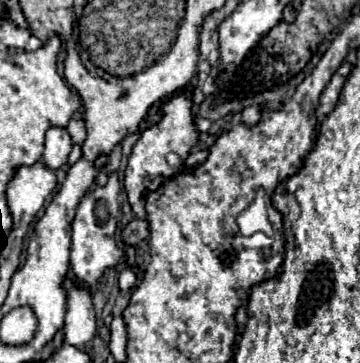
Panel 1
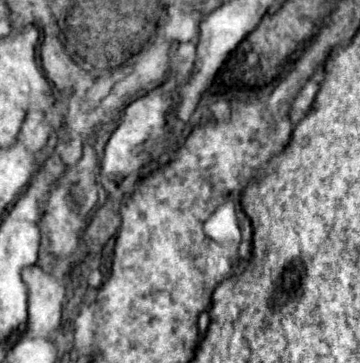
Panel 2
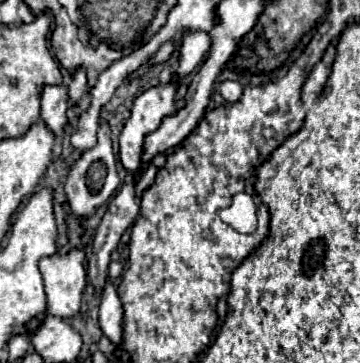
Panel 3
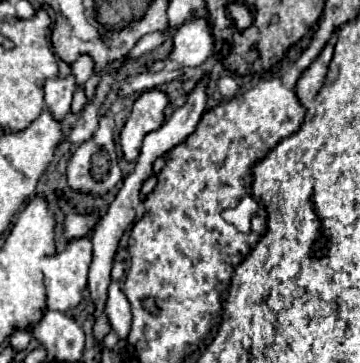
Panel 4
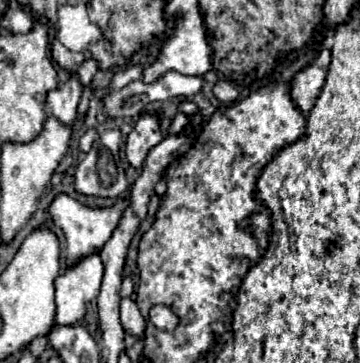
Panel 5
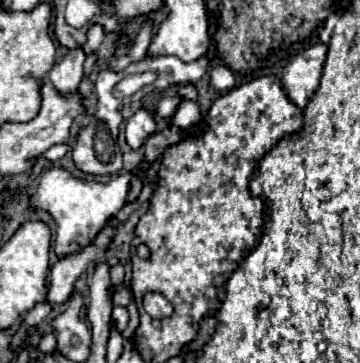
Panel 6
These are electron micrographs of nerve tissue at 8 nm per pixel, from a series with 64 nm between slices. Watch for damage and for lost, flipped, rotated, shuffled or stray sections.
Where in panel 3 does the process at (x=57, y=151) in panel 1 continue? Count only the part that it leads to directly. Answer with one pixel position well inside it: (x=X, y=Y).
(x=53, y=112)

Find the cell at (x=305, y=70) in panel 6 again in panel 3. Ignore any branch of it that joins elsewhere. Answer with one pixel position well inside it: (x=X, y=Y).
(x=320, y=74)

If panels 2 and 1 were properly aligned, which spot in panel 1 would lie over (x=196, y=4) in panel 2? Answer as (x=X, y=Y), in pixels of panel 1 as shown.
(x=216, y=3)

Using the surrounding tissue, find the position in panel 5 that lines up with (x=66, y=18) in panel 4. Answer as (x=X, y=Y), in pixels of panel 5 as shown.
(x=64, y=34)

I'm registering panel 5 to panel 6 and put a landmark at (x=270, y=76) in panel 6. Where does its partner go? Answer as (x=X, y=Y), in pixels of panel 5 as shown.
(x=271, y=84)

